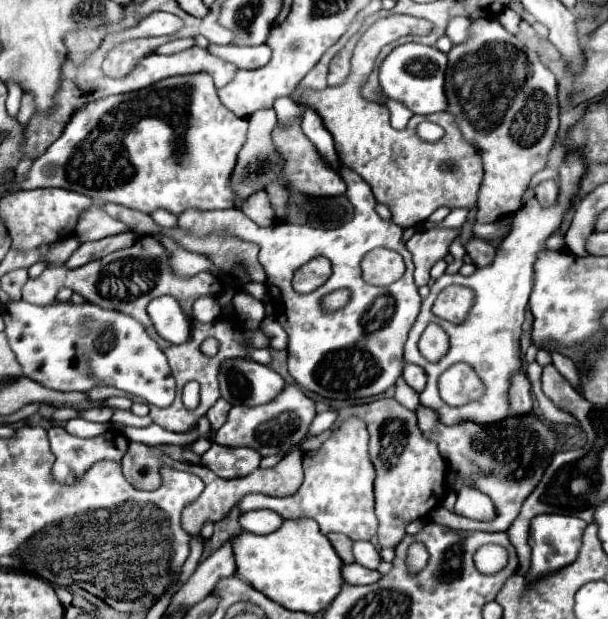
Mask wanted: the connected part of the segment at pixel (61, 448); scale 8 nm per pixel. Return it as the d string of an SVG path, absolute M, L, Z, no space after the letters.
M54 425L48 429L48 437L50 437L50 445L54 447L54 455L56 455L56 463L54 463L54 477L60 483L74 483L78 477L82 477L82 473L86 469L90 469L90 465L94 461L100 459L112 459L112 461L120 461L124 457L124 453L128 451L128 439L122 433L116 431L108 431L104 435L98 437L90 437L90 439L78 439L72 437L70 433L66 433L60 425Z

